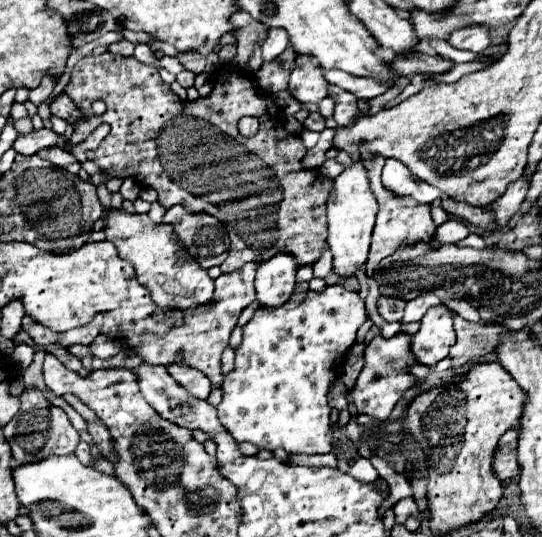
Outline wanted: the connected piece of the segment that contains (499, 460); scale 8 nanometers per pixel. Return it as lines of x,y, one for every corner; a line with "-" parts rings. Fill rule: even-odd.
510,429
508,433
502,435
496,453
494,453
494,463
492,471
500,481
508,481
518,477
518,461
516,461
516,445
518,445
518,429

